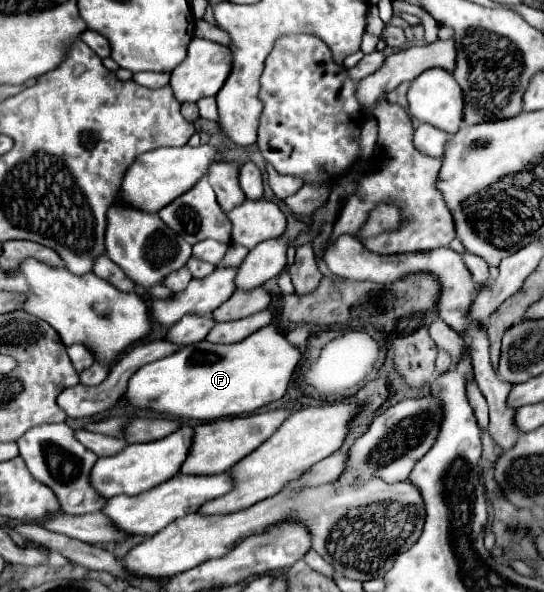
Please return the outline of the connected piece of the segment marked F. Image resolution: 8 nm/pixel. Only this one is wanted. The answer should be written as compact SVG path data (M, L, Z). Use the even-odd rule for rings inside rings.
M266 325L232 345L198 341L166 359L140 367L128 383L126 399L134 407L152 409L176 419L214 421L254 413L284 397L300 357L302 353L290 345L274 325Z

